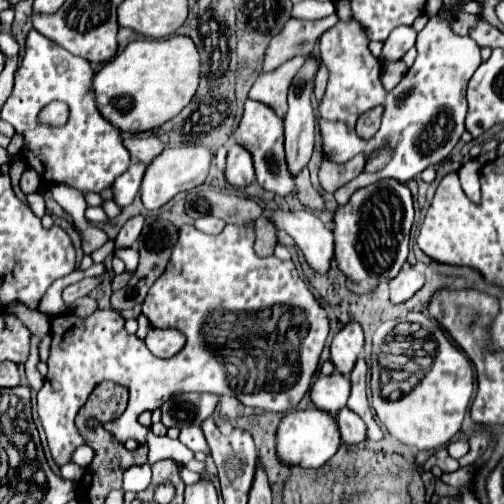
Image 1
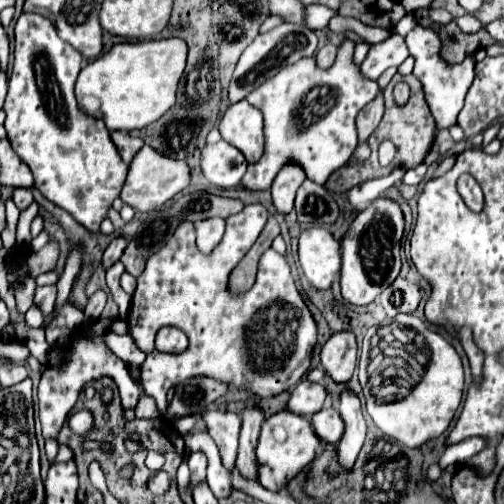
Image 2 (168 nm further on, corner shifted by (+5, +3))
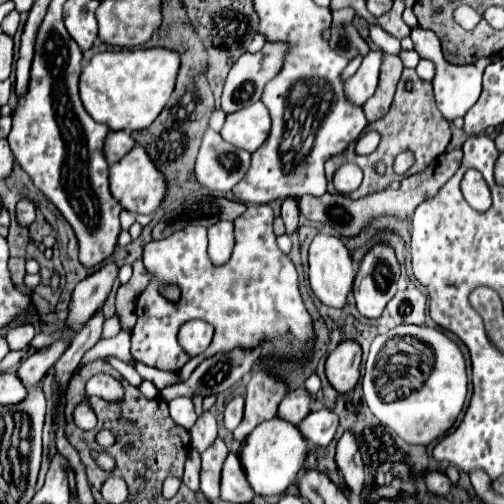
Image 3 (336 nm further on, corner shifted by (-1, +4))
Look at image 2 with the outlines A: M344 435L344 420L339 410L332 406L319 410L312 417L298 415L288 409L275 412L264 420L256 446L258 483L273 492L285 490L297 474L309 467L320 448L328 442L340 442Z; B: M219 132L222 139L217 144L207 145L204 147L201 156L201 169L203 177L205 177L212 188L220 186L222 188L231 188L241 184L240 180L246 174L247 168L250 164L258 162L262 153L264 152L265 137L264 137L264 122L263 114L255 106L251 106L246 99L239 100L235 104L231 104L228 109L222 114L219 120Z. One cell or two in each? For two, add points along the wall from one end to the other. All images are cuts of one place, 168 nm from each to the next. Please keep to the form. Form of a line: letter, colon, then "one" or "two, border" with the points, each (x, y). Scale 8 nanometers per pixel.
A: two, border (310, 417), (313, 430), (325, 443)
B: two, border (222, 139), (233, 145), (241, 153), (248, 165)

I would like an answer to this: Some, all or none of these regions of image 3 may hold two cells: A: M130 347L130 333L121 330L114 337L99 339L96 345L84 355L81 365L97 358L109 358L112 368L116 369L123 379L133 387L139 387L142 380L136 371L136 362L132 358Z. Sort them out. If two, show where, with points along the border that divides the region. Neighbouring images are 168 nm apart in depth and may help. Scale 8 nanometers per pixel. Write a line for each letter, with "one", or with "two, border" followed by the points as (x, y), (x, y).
A: two, border (108, 357), (119, 358), (134, 367)

